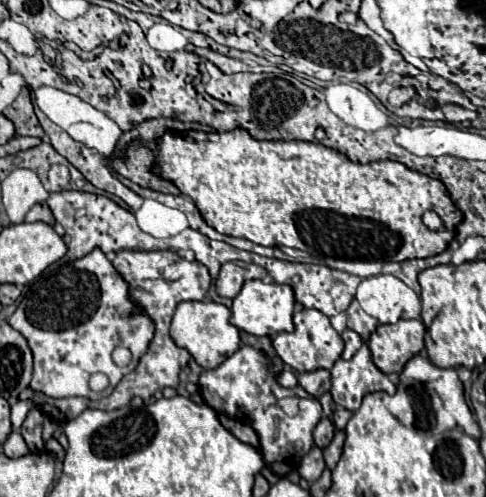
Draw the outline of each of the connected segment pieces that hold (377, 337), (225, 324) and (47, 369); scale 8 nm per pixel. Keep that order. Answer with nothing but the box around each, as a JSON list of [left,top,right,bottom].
[[368,319,426,375],[170,301,240,369],[8,249,156,399]]

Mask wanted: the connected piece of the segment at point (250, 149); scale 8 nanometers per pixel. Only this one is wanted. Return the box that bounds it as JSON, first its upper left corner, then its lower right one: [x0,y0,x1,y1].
[152,129,462,261]

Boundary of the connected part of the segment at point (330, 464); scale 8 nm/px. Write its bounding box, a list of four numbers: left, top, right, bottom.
[324,431,344,469]

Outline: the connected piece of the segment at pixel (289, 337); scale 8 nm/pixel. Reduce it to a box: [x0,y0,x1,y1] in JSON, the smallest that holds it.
[272,309,344,373]

